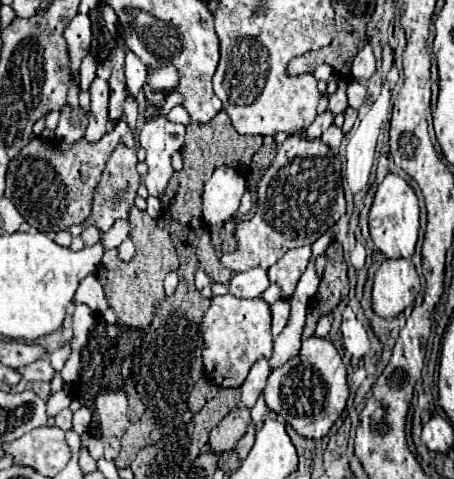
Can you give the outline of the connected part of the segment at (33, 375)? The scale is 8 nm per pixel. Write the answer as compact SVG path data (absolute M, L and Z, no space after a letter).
M41 357L25 367L19 367L17 373L25 379L25 381L51 381L53 379L53 367L49 365L47 357Z

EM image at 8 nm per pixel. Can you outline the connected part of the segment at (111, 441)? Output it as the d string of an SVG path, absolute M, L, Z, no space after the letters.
M109 391L95 401L101 419L101 439L105 445L105 459L113 461L121 449L121 437L129 427L127 397L123 391Z

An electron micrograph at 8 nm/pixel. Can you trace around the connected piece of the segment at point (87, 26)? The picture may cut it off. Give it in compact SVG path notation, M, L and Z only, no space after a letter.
M77 15L65 29L65 39L69 45L69 57L71 57L71 71L79 73L81 59L89 53L91 47L91 21L87 15Z

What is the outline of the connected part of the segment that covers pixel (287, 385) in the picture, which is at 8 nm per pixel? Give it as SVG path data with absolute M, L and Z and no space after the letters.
M309 337L303 341L299 353L299 365L295 367L295 359L287 361L281 369L275 369L269 375L267 387L263 391L267 407L285 417L285 421L307 439L323 439L331 425L345 409L345 401L349 395L347 387L347 369L337 353L335 345L329 339Z

